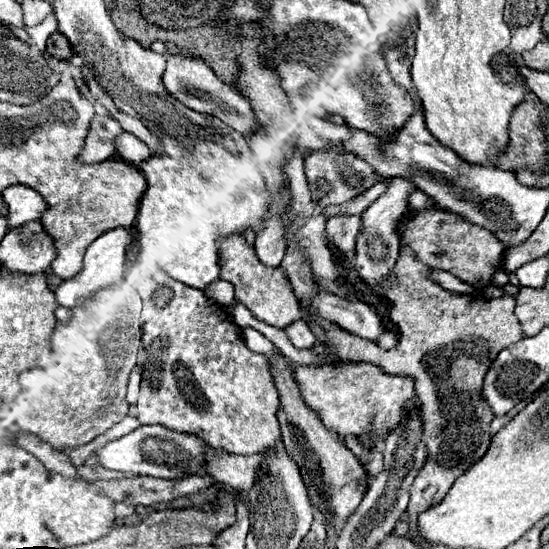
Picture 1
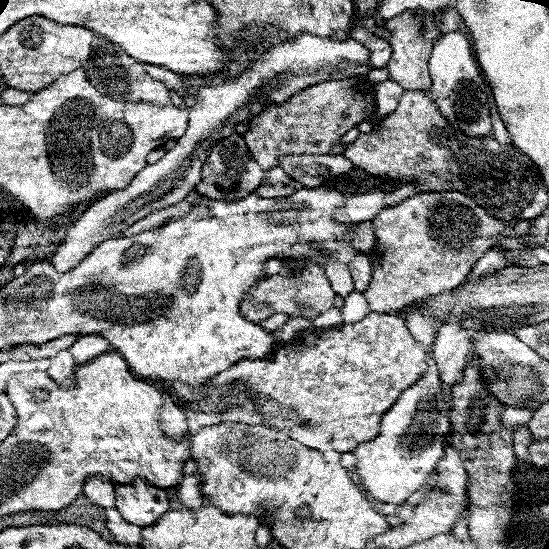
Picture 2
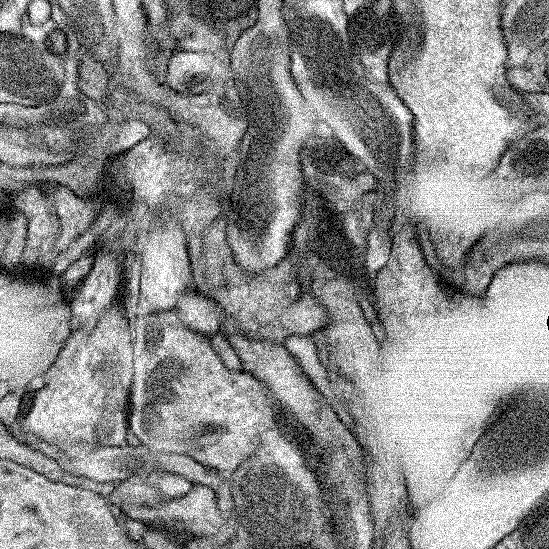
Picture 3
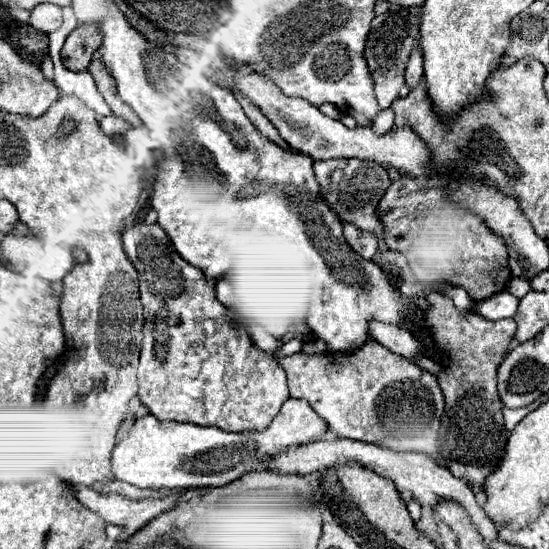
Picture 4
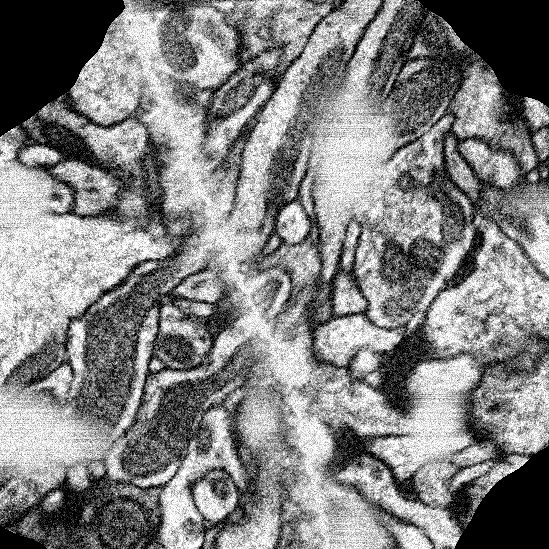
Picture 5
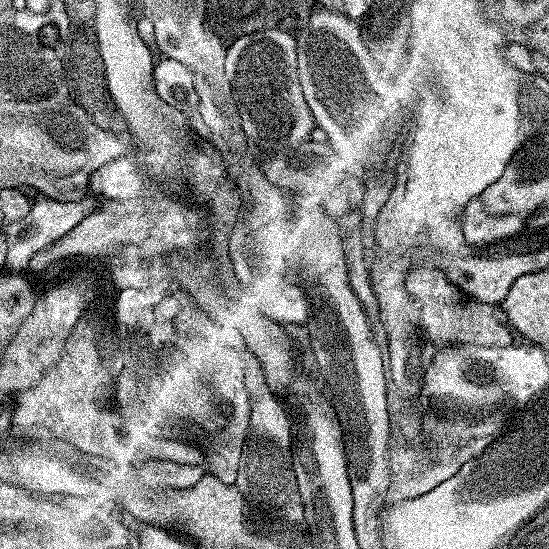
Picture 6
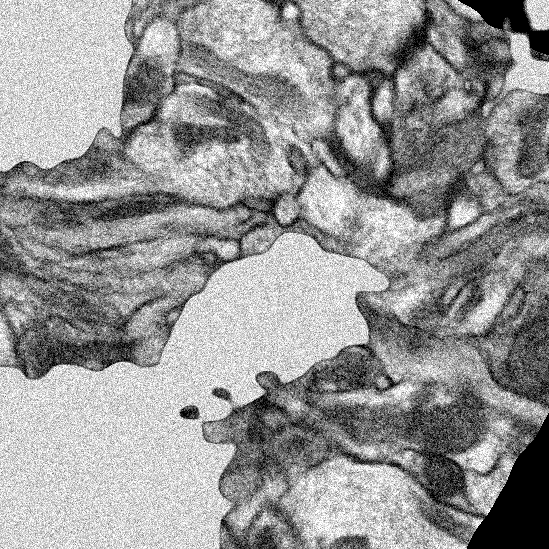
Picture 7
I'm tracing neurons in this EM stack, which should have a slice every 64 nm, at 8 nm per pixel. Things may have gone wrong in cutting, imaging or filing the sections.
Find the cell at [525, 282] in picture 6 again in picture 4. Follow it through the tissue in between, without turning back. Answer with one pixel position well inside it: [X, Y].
[536, 309]

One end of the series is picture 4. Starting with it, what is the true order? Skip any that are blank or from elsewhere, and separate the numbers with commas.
4, 2, 1, 7, 3, 5, 6

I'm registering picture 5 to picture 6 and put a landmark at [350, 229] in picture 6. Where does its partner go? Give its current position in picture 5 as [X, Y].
[215, 269]

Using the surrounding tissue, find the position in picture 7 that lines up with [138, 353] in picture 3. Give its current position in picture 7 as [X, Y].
[282, 128]

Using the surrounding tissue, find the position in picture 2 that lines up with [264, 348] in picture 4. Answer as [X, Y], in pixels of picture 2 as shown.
[347, 319]

